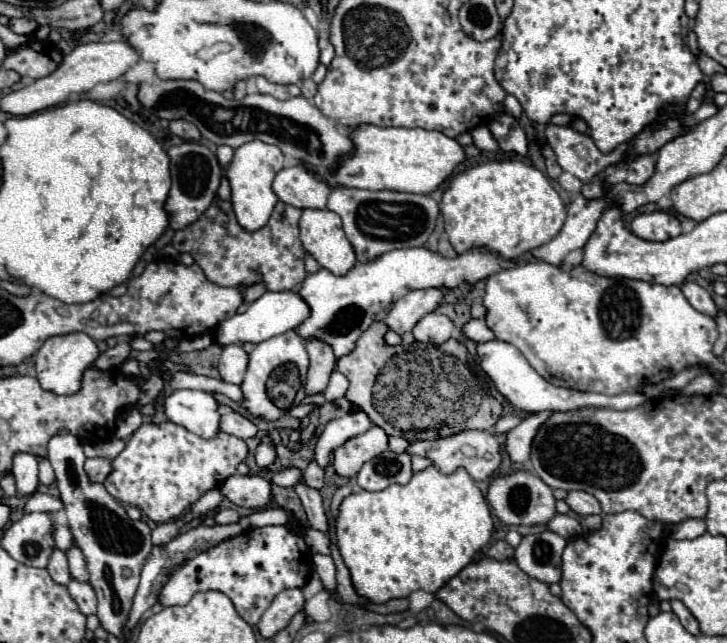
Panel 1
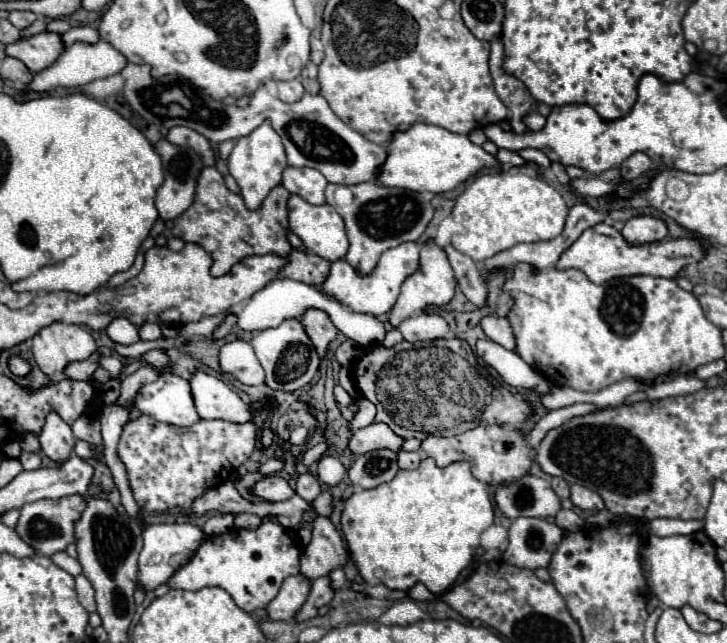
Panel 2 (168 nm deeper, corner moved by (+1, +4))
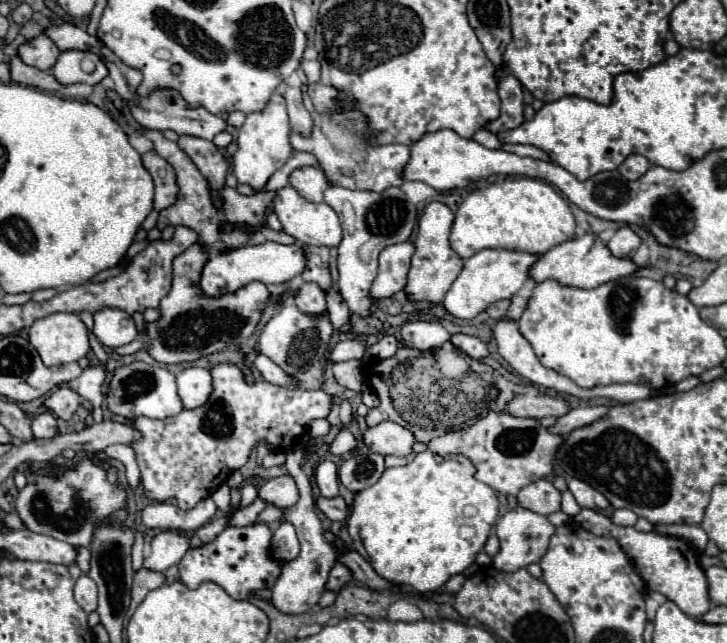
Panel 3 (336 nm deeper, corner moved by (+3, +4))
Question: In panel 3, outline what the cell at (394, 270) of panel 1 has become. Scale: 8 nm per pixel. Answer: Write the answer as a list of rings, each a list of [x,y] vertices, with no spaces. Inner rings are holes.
[[[410,240],[392,244],[380,254],[380,270],[372,284],[372,298],[388,298],[406,286],[406,276],[410,270],[410,258],[414,254],[414,244]]]

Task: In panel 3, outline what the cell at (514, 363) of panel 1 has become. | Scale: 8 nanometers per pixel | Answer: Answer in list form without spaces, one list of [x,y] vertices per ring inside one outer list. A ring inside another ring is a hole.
[[[454,334],[454,336],[450,338],[450,342],[452,342],[458,350],[462,350],[466,356],[470,356],[470,358],[474,358],[474,360],[482,360],[482,358],[488,356],[486,344],[484,344],[480,338],[476,338],[476,336]]]

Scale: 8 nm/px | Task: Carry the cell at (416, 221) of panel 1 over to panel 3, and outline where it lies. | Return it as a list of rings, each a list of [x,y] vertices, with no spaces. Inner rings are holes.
[[[330,186],[324,192],[324,202],[336,210],[344,238],[338,246],[338,288],[344,296],[350,312],[360,318],[372,316],[374,298],[370,298],[370,286],[378,274],[378,252],[388,244],[406,242],[416,226],[418,212],[400,188],[386,188],[382,194],[366,190],[348,190],[342,186]]]

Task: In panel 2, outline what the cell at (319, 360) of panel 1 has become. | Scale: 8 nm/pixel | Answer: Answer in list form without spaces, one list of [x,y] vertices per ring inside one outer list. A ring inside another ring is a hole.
[[[308,310],[302,316],[302,326],[306,330],[306,334],[310,336],[312,344],[316,346],[316,352],[320,354],[320,358],[326,356],[326,350],[330,346],[330,342],[336,338],[338,330],[336,326],[330,322],[330,318],[320,312],[320,310]]]

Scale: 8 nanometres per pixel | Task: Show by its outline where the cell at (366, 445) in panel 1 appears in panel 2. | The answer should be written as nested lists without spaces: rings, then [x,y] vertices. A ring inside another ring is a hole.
[[[370,424],[366,428],[360,428],[352,434],[348,448],[352,454],[366,454],[380,448],[390,448],[394,452],[400,450],[402,438],[396,436],[386,424]]]

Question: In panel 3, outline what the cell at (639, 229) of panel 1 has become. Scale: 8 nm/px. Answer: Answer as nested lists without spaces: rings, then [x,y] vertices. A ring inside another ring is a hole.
[[[628,226],[620,228],[610,240],[608,240],[608,250],[616,256],[616,258],[632,258],[634,252],[638,250],[638,246],[642,244],[642,240],[638,238],[638,234],[634,230],[630,230]]]

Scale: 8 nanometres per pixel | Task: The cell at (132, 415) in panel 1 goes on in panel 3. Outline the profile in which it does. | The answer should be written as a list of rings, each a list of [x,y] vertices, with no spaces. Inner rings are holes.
[[[172,530],[160,532],[152,540],[152,554],[144,560],[144,564],[150,570],[164,572],[166,568],[178,564],[188,548],[190,546],[188,546],[188,538],[186,536],[182,536],[178,532],[172,532]]]

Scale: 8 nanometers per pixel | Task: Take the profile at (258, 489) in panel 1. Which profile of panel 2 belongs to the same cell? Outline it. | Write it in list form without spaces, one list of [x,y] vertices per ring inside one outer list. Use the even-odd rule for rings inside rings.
[[[264,476],[262,480],[258,480],[254,484],[252,492],[258,498],[264,498],[266,502],[282,502],[282,500],[288,500],[294,496],[294,490],[280,476]]]

